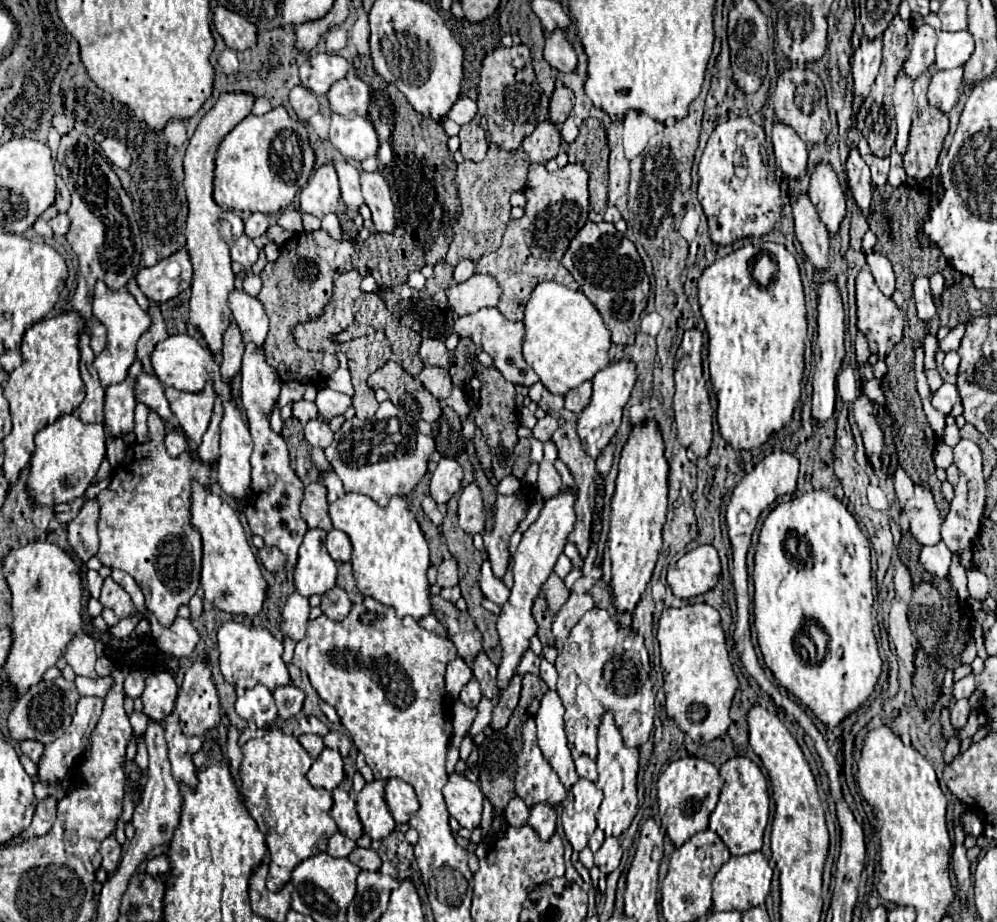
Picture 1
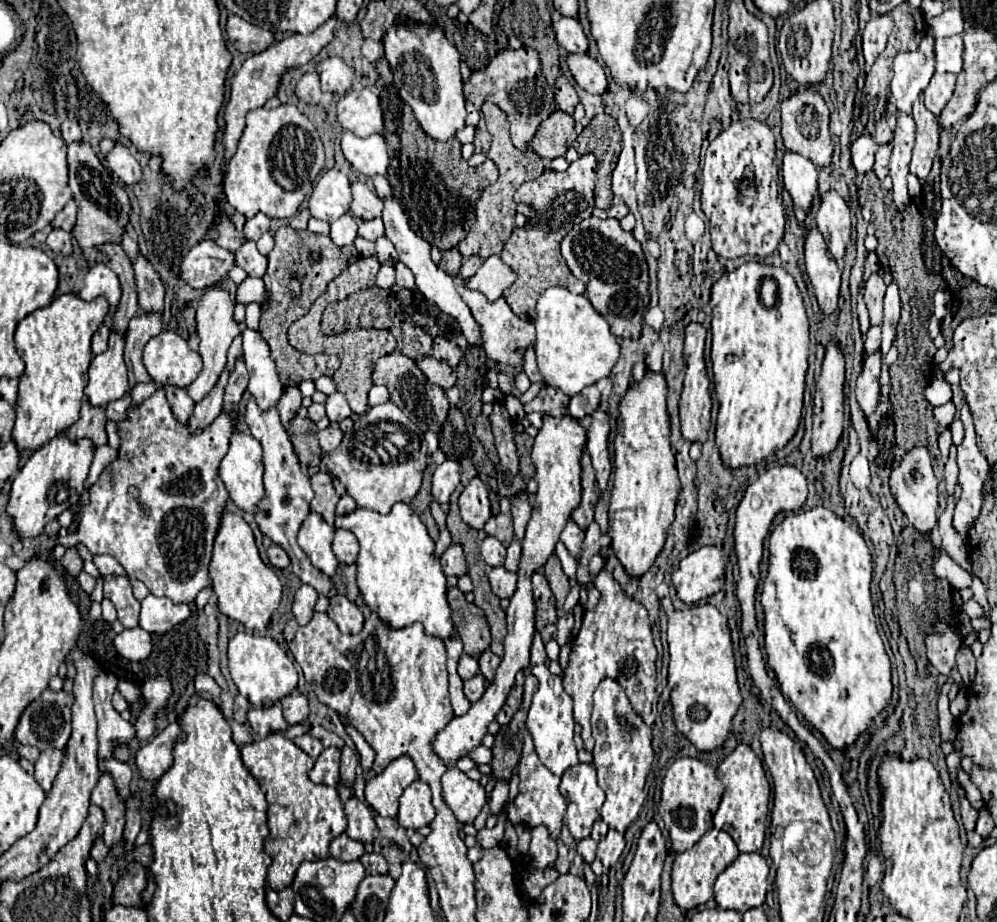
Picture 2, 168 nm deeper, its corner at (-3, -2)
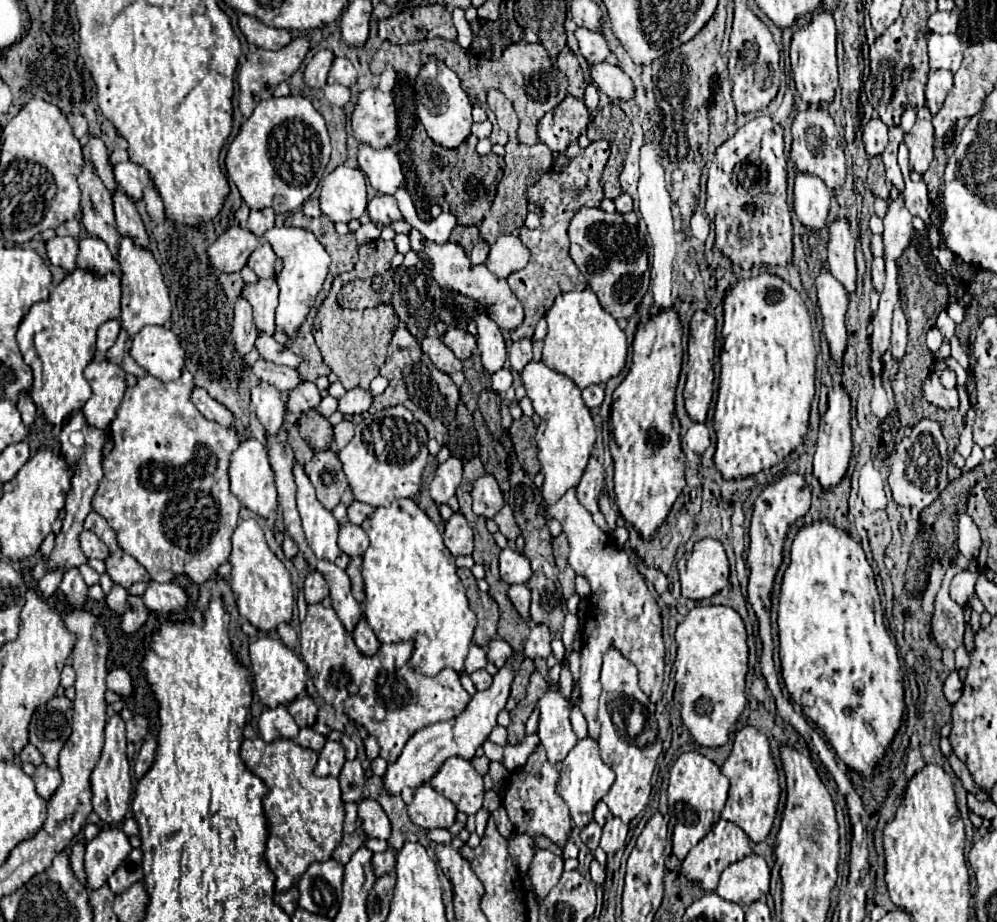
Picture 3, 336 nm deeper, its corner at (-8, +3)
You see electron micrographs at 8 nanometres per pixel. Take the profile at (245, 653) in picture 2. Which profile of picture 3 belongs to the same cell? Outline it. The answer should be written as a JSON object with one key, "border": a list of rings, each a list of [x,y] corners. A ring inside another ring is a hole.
{"border":[[[258,638],[250,644],[250,660],[252,660],[252,672],[254,672],[254,686],[256,694],[268,708],[276,708],[280,704],[288,704],[296,700],[304,688],[306,688],[306,664],[282,644],[278,638]]]}

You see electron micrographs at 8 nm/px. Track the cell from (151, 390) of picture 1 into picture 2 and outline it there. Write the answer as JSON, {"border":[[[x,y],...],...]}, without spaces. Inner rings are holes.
{"border":[[[163,385],[165,389],[165,395],[167,395],[167,401],[169,401],[169,407],[175,415],[175,419],[179,419],[179,423],[187,423],[191,411],[193,411],[193,401],[191,397],[185,393],[185,389],[181,387],[173,387],[173,385]]]}

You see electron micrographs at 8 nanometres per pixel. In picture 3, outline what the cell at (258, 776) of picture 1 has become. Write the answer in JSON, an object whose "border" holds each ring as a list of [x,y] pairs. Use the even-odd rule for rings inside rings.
{"border":[[[262,738],[244,740],[240,758],[246,768],[268,786],[268,792],[262,798],[270,826],[266,862],[276,876],[276,890],[290,890],[298,884],[312,862],[328,860],[340,844],[344,802],[340,798],[342,792],[338,788],[338,780],[332,776],[314,776],[318,754],[298,746],[294,740],[276,740],[272,744],[266,744]]]}

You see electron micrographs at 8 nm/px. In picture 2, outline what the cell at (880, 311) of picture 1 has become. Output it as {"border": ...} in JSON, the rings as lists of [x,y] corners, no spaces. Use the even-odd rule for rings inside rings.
{"border":[[[873,273],[865,283],[865,303],[871,315],[871,325],[883,325],[883,295],[885,283],[879,273]]]}

